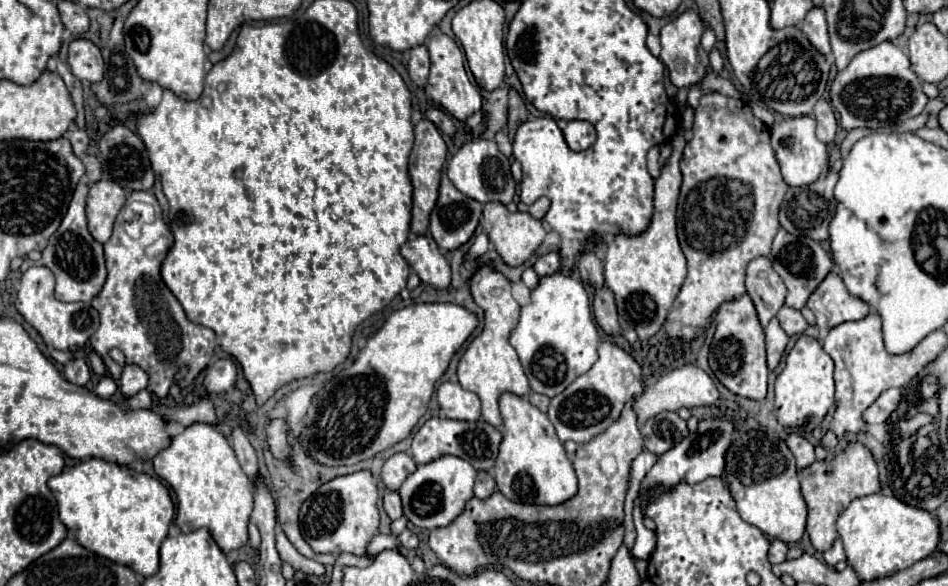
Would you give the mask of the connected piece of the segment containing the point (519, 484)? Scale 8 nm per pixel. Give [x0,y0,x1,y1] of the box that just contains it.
[493,392,577,506]

